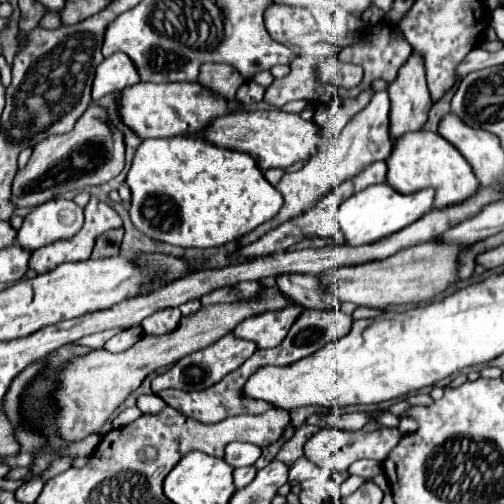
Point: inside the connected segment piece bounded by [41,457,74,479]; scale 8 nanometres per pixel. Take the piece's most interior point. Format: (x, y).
(60, 465)

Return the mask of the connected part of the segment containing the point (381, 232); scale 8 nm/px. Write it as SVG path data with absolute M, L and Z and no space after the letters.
M375 183L369 185L367 189L353 193L343 205L339 207L337 221L341 225L341 231L345 235L345 245L349 247L359 247L359 245L369 245L375 243L383 237L389 237L391 233L397 233L399 229L415 223L423 213L427 213L433 205L433 189L423 189L411 195L397 193L391 189L387 183Z

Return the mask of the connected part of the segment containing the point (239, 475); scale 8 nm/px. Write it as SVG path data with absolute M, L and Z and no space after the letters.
M253 465L235 469L235 471L233 471L233 479L235 479L235 485L237 485L237 489L241 489L241 487L247 487L247 485L249 485L249 483L255 479L255 473L257 473L257 469L255 469Z

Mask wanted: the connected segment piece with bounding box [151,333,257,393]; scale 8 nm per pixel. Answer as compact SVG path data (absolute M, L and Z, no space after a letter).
M231 333L221 337L219 341L215 341L213 345L209 345L207 349L195 351L183 359L179 359L179 363L175 363L169 371L165 371L163 375L157 375L151 383L153 391L159 393L163 389L183 389L183 391L199 391L199 389L207 389L213 387L215 383L219 383L225 375L229 375L231 371L235 371L237 367L241 367L255 351L255 343L251 341L243 341L243 339L235 339Z

